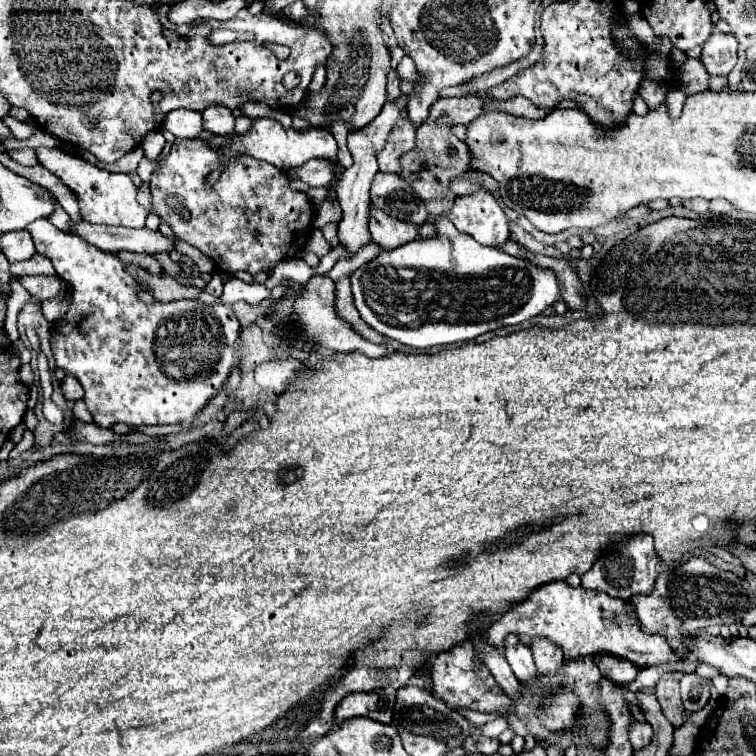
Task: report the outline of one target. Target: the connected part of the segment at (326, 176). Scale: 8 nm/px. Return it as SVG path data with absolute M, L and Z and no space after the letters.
M312 159L312 161L308 161L306 165L302 165L298 169L286 171L286 175L290 179L304 181L310 187L324 187L334 177L334 165L330 161L324 161L324 159Z

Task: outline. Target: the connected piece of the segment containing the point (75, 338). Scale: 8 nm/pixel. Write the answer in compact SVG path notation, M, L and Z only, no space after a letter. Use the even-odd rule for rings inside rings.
M38 219L38 221L32 221L26 231L30 231L32 239L34 239L34 245L36 245L36 251L50 257L56 273L72 287L72 305L68 309L68 315L64 315L62 319L58 319L56 323L52 323L52 351L54 351L54 359L56 359L56 365L66 369L68 375L74 375L78 377L78 381L82 383L86 395L84 395L84 401L88 405L88 409L92 411L94 415L94 423L102 429L110 429L114 423L126 423L126 425L132 425L132 427L138 427L138 425L174 425L174 423L182 423L182 421L192 421L196 417L196 413L208 403L208 399L214 397L214 393L222 387L222 383L226 381L228 373L230 373L230 367L234 363L234 353L236 353L236 339L238 339L238 329L240 329L240 323L238 319L234 317L232 309L224 305L224 309L228 309L228 359L222 359L220 357L220 349L226 347L226 341L224 341L224 335L222 335L222 327L220 327L220 321L218 321L218 313L216 307L212 305L204 305L204 303L196 303L196 301L174 301L174 303L152 303L152 305L144 305L140 299L138 299L138 283L124 271L124 265L120 263L120 259L112 253L106 253L94 245L90 245L88 241L82 241L78 235L70 235L70 233L64 233L60 229L56 229L48 219ZM204 331L210 331L212 335L222 335L222 337L216 337L214 343L206 343L202 339L194 341L190 349L182 351L182 355L176 359L176 343L186 343L190 339L190 335L204 335Z

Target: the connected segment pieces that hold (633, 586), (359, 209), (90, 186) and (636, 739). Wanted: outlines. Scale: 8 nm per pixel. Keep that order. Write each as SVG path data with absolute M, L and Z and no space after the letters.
M632 535L626 541L604 549L588 573L582 577L584 589L604 589L610 597L626 599L634 593L650 593L658 573L658 555L654 553L654 539L650 535Z
M402 95L400 99L392 101L392 103L386 103L380 111L380 115L370 123L366 125L364 129L354 131L348 135L348 149L354 157L354 165L350 169L346 169L342 175L340 175L340 183L338 183L338 199L340 199L340 207L342 207L342 221L338 223L338 237L342 241L342 247L350 253L350 255L356 255L358 249L362 245L366 245L370 241L370 231L368 231L368 213L370 213L370 183L374 179L374 175L378 173L378 163L376 163L376 155L378 151L384 147L384 141L386 137L390 135L390 129L392 125L396 123L396 119L404 113L406 109L406 103L408 103L408 95Z
M38 147L36 157L38 157L40 165L44 165L50 173L54 173L80 199L80 213L82 213L84 221L111 226L144 227L144 219L148 213L136 201L138 189L132 183L130 175L108 173L108 171L98 169L96 165L88 163L80 155L72 155L72 153L66 153L62 149L56 149L56 147L54 149Z
M632 721L630 725L630 743L634 745L634 749L642 749L650 743L650 737L652 737L652 727L644 721Z

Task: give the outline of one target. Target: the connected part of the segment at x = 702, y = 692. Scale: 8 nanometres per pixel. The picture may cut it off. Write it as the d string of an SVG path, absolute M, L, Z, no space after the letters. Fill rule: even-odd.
M686 673L680 679L680 695L682 695L684 707L688 711L692 711L692 713L700 711L710 701L710 687L706 683L708 683L708 679L704 679L696 673Z

